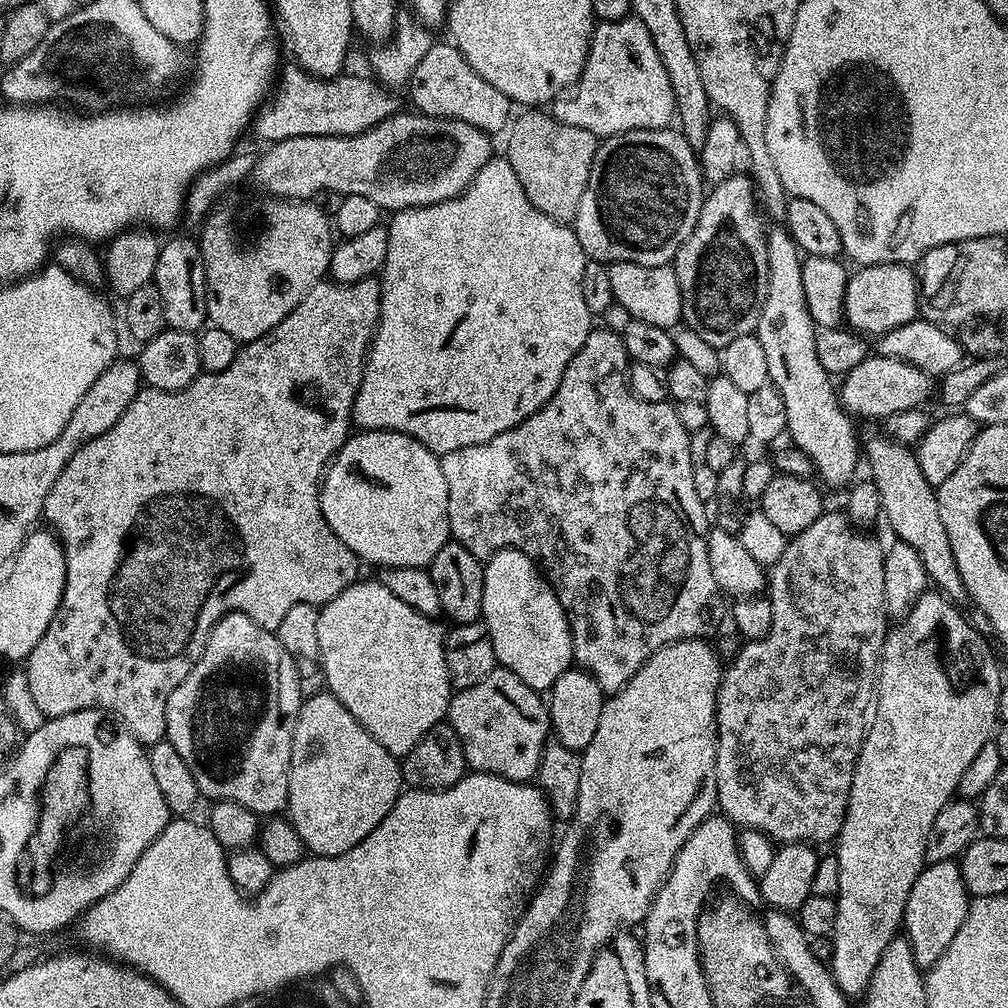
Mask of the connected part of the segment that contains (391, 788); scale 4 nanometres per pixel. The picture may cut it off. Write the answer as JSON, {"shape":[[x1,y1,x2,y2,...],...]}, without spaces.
{"shape":[[321,690,316,696,309,696,300,705,300,713,296,715,296,725,292,731,292,761,288,767,288,807,286,816,291,821,294,830,297,831,298,838,301,839,303,847,307,849,313,856,337,856,346,850,350,850,354,846,358,846,358,842,362,842,362,838,366,838,366,834,370,834,370,830,374,830,374,826,378,826,382,822,382,818,386,818,386,814,390,814,390,810,394,806,394,802,399,798,402,791,402,764,397,757,392,756,386,746,378,743,373,736,367,732,362,725,354,719,346,710,346,706,342,706,342,702,338,702,338,698,327,690]]}

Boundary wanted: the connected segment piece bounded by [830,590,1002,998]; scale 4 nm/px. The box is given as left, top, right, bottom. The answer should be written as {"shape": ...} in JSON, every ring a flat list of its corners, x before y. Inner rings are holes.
{"shape":[[931,590,921,592,916,597,915,603,903,613,902,619,904,621,897,628,896,625,889,627,880,645,880,663,874,685,874,715,867,725,864,734,864,744,860,747,860,757,856,760,854,778,850,786,848,809,844,815,844,825,840,828,838,837,840,849,835,849,834,852,834,855,838,858,840,877,838,878,838,895,835,897,836,931,831,935,834,944,834,954,830,961,830,971,832,979,836,981,836,985,840,987,841,992,848,998,853,998,852,996,860,998,867,993,870,974,874,972,874,966,882,950,894,938,894,935,897,933,895,932,896,928,898,930,901,927,904,911,906,910,906,902,910,898,910,890,918,878,924,861,924,844,928,840,928,831,934,826,934,818,938,818,940,811,950,803,953,796,957,793,960,787,960,779,966,770,966,766,970,766,970,762,974,762,974,758,978,758,978,750,982,750,982,746,986,746,993,739,998,727,1000,714,998,698,1000,697,1002,681,1000,681,1000,672,996,669,996,656,992,653,991,646,984,641,983,634,942,593,931,592],[944,652,949,652,952,656,956,656,960,652,960,657,956,660,956,668,960,672,954,673,953,676,948,673,948,656]]}

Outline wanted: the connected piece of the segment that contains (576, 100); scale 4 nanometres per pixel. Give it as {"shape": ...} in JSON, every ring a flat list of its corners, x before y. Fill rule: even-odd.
{"shape":[[635,18,595,25,583,75,570,94,557,99,554,104,556,119,570,126,582,126,582,130,590,130,590,134,598,138,616,136,620,132,669,127,675,110,666,66,662,66,662,58,658,58,658,50,654,42,650,42,646,26]]}

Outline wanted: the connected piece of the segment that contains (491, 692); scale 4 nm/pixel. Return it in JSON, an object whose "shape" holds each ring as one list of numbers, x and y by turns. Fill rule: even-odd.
{"shape":[[497,666,490,674,486,674,486,678,482,678,482,682,459,689,448,701,446,720,458,734,464,759,472,772,485,772,515,782,531,781,539,773,540,760,543,758,545,745,550,740,548,706,541,693,526,686,526,682,518,678,518,674]]}

